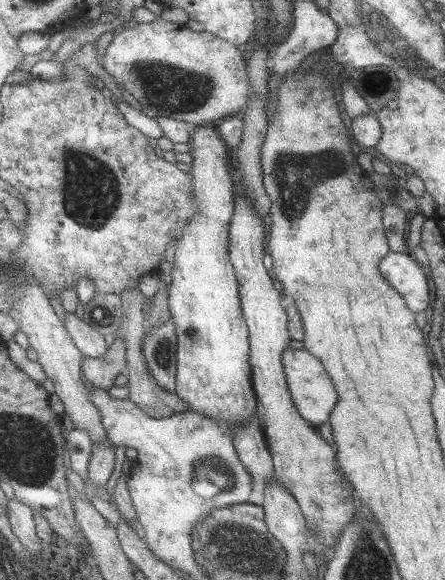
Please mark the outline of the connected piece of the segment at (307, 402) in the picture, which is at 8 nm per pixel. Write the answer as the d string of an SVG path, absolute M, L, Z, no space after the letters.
M290 347L282 350L280 361L290 397L298 415L315 427L327 423L332 406L338 399L322 363L306 350Z

